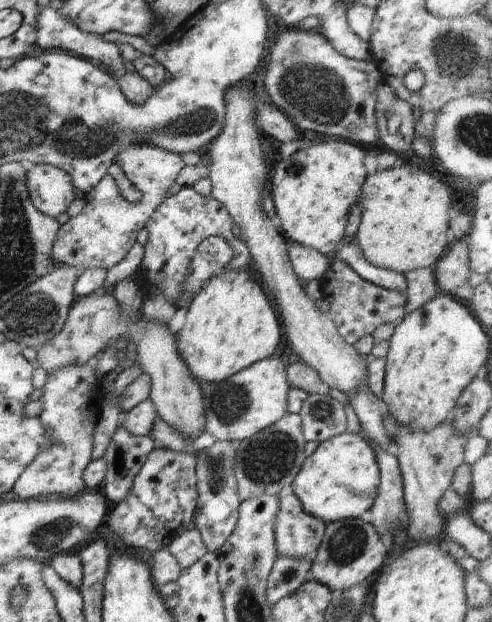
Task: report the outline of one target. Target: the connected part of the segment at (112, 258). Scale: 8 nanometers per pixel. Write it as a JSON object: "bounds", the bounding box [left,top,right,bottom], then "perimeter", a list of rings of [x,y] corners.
{"bounds":[51,144,184,270],"perimeter":[[[135,144],[119,154],[123,174],[143,193],[139,202],[129,202],[124,198],[115,180],[106,175],[85,196],[83,210],[75,218],[59,226],[51,258],[58,265],[87,270],[91,268],[111,269],[125,258],[136,243],[138,232],[145,228],[157,208],[166,200],[169,188],[176,182],[184,168],[181,155],[167,152],[151,144]]]}

